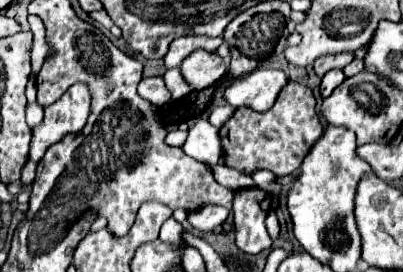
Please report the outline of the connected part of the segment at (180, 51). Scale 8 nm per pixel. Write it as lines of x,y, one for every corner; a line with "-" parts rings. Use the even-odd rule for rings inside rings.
180,36
180,38
174,38
172,44
170,44
168,54
164,56
164,66
166,68
176,68
196,48
204,48
208,52
216,52
216,48
220,44
222,44
222,38
204,38
204,36

